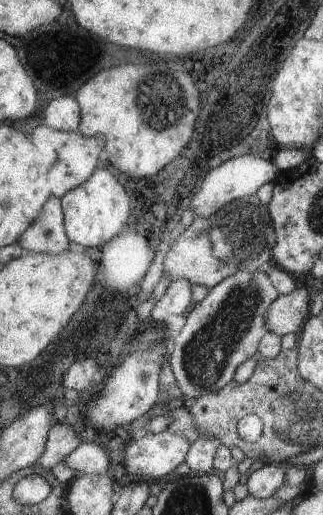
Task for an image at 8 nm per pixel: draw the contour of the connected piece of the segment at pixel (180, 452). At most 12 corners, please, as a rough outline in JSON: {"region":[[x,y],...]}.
{"region":[[169,431],[131,440],[129,475],[161,480],[185,461],[190,441]]}

